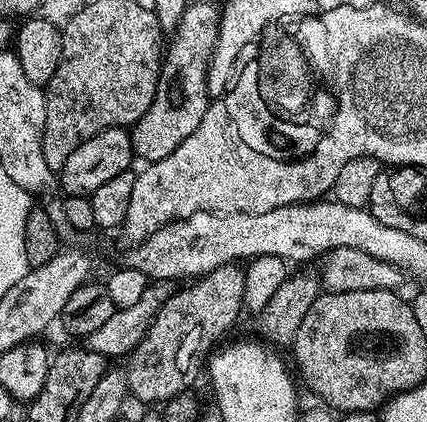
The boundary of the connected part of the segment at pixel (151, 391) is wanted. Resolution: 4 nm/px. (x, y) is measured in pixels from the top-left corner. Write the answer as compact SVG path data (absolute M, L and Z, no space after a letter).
M226 263L183 286L186 287L183 291L170 294L146 335L125 360L126 386L133 398L135 395L146 403L142 405L161 405L176 397L176 393L195 386L193 383L201 371L203 374L208 356L227 338L225 335L237 321L238 314L243 314L245 276L241 266Z

